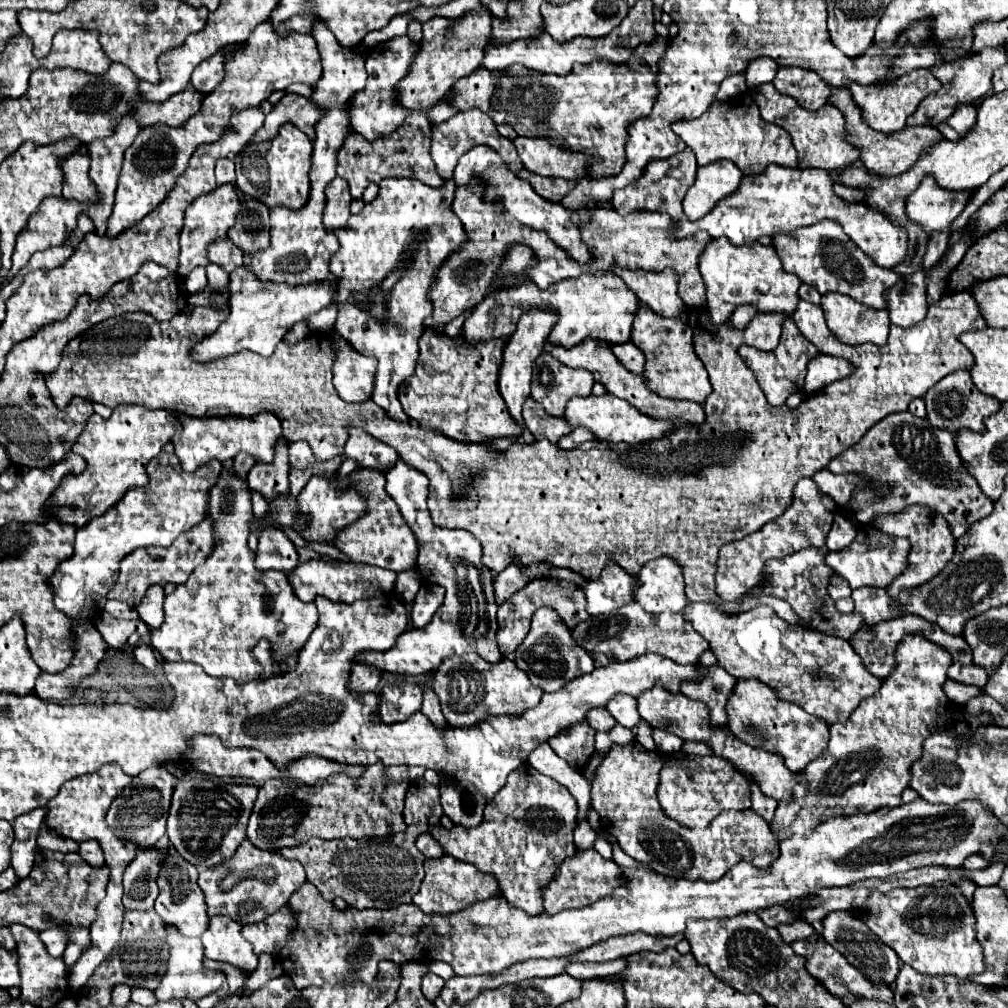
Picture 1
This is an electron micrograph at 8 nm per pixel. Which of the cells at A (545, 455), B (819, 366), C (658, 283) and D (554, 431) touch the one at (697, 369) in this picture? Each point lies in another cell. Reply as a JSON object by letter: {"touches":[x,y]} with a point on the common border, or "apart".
{"A":{"touches":[701,361]},"B":"apart","C":{"touches":[656,312]},"D":"apart"}

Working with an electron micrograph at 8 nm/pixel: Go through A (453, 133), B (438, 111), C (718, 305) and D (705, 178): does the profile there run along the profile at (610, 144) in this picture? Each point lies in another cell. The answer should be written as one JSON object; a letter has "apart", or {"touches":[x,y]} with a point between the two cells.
{"A":{"touches":[481,112]},"B":{"touches":[451,104]},"C":"apart","D":"apart"}

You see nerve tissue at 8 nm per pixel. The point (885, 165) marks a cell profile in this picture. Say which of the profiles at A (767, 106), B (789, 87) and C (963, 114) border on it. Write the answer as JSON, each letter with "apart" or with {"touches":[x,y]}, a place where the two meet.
{"A":{"touches":[843,128]},"B":{"touches":[828,94]},"C":{"touches":[939,132]}}

